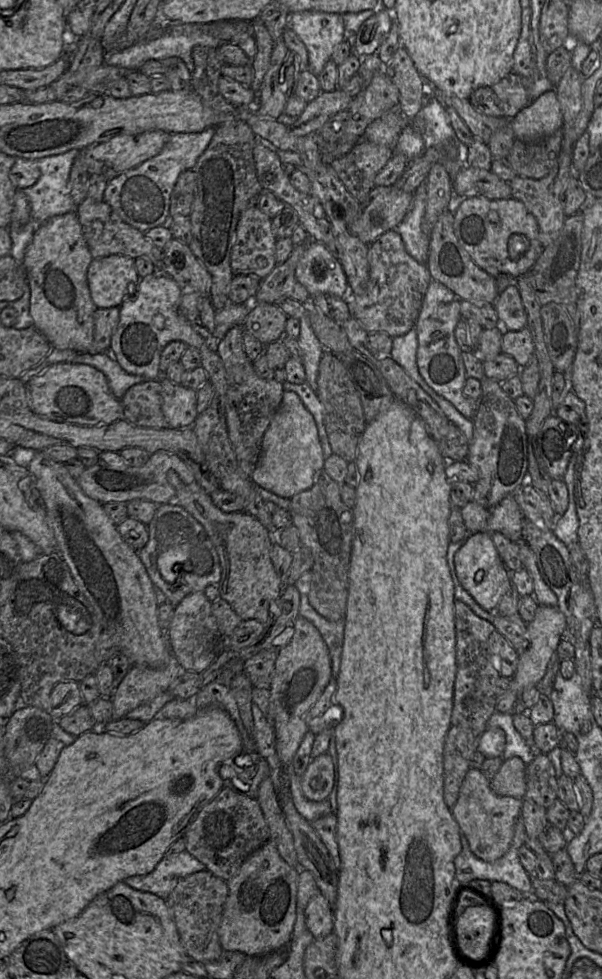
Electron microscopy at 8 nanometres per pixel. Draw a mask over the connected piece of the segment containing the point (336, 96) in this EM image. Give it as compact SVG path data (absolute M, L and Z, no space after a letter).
M340 88L322 91L298 116L296 122L288 126L295 136L305 136L317 132L332 116L349 107L353 97Z

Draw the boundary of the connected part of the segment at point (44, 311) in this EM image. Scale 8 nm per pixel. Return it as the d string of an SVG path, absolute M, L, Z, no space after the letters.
M76 212L51 217L33 234L23 259L26 282L30 287L30 315L34 327L43 333L53 348L88 353L94 334L95 306L88 286L87 271L93 257L84 238L82 226Z

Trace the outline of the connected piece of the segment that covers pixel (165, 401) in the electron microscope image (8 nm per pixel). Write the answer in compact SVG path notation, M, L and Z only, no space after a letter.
M167 377L160 378L162 413L171 428L192 427L197 412L197 390L184 387Z

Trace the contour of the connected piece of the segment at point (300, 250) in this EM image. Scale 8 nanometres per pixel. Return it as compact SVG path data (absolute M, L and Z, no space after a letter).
M309 239L305 244L296 245L285 262L276 265L266 277L261 279L259 288L255 294L255 301L275 303L286 298L294 298L302 303L310 302L312 298L310 298L308 290L297 280L295 275L297 264L304 254L307 243L310 240L311 239Z

